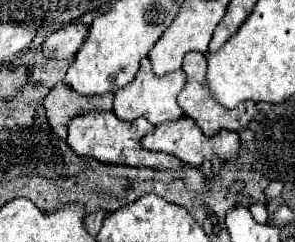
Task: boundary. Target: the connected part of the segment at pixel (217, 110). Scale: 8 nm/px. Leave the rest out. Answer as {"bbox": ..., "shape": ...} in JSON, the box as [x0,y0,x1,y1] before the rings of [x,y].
{"bbox":[177,52,257,136],"shape":[[[187,52],[185,60],[183,60],[183,72],[187,76],[187,82],[185,82],[185,88],[181,90],[181,94],[177,96],[177,104],[183,108],[185,116],[195,120],[195,124],[203,130],[205,136],[215,136],[219,130],[241,130],[257,116],[257,108],[253,102],[241,102],[237,108],[227,110],[227,108],[221,108],[209,96],[209,90],[205,88],[205,80],[203,80],[205,78],[205,56],[203,54]]]}

